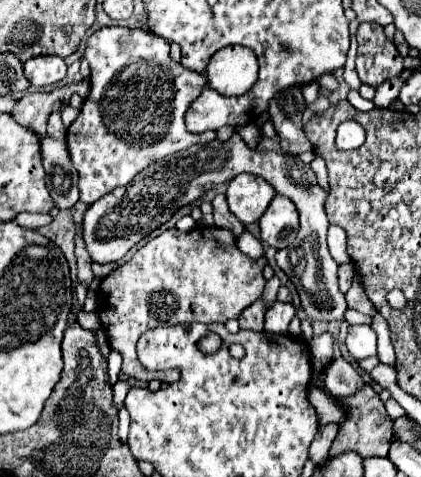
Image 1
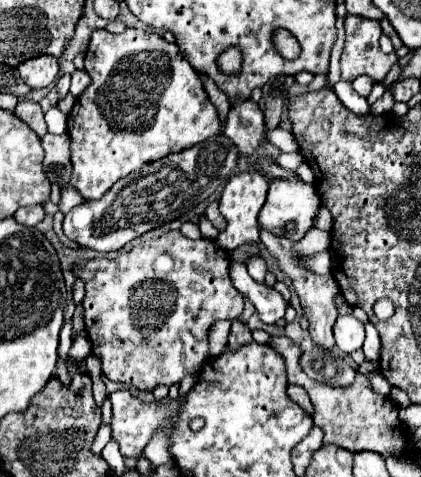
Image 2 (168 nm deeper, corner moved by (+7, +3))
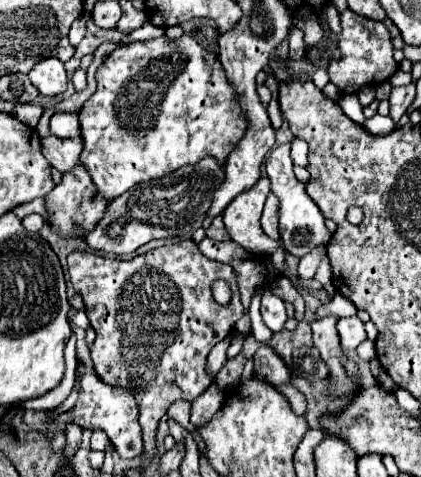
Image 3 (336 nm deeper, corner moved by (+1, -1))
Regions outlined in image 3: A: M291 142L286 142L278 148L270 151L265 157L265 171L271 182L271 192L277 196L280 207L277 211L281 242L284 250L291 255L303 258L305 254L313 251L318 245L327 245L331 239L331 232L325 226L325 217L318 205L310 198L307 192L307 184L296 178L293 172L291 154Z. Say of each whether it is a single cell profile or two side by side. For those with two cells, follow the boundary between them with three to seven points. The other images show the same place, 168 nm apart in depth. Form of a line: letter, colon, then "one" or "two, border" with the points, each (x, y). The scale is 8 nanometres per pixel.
A: one

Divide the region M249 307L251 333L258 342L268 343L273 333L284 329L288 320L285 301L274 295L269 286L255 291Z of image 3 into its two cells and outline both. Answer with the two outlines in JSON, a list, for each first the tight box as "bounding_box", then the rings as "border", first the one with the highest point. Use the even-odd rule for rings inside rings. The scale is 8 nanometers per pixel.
[{"bounding_box":[249,286,273,343],"border":[[[261,286],[255,291],[251,299],[251,304],[249,308],[249,315],[251,321],[251,330],[254,338],[260,343],[268,343],[268,340],[272,337],[273,333],[267,326],[265,326],[264,321],[261,316],[261,299],[269,288],[269,286]]]},{"bounding_box":[261,289,288,333],"border":[[[270,289],[264,292],[261,299],[261,316],[265,326],[272,333],[284,329],[284,323],[288,320],[285,301],[274,295]]]}]

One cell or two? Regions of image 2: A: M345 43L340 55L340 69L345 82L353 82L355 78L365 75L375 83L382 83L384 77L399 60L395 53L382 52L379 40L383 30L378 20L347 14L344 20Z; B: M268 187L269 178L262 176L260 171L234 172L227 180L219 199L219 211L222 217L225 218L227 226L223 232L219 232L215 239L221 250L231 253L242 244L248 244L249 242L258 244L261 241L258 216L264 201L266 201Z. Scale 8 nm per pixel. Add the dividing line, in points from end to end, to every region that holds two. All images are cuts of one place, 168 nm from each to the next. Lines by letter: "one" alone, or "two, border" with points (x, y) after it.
A: one
B: one

